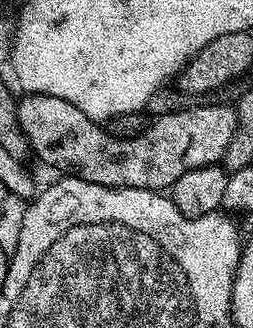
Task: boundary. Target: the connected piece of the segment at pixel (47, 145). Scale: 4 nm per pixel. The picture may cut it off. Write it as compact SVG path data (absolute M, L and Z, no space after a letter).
M30 93L22 98L17 101L17 122L27 139L32 156L38 157L43 164L53 169L65 169L61 171L108 189L172 190L179 175L187 175L187 171L195 171L204 165L218 164L224 158L227 143L231 143L231 135L235 135L237 126L237 110L232 104L193 103L188 109L156 118L135 139L115 139L93 118L83 115L79 107L67 103L67 99L42 93Z

